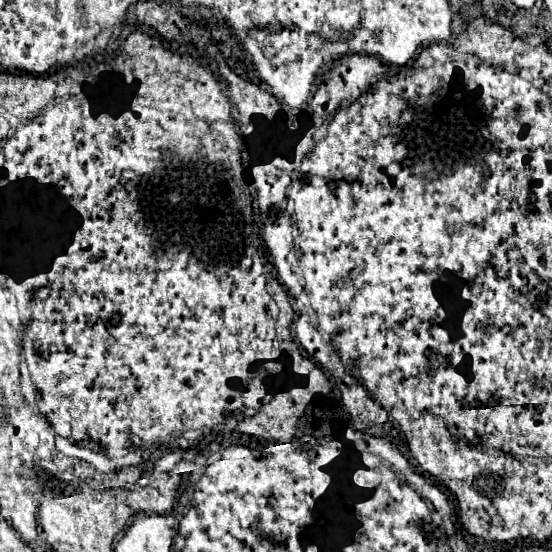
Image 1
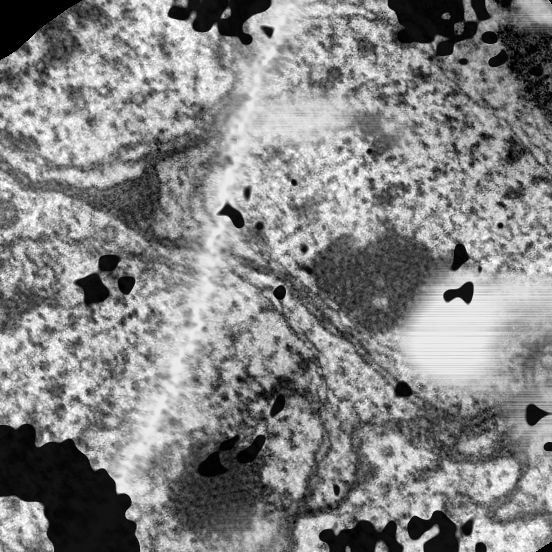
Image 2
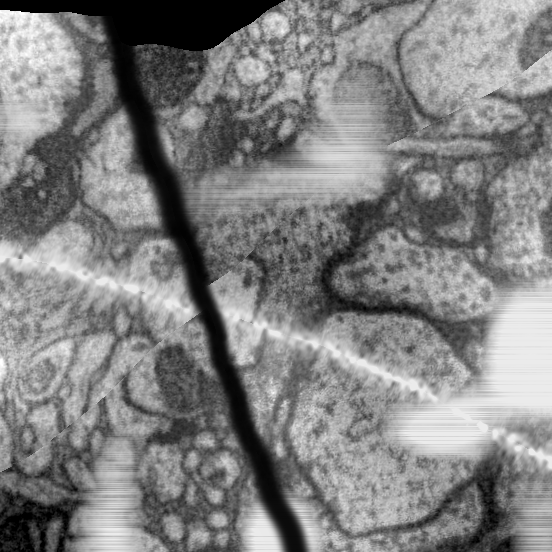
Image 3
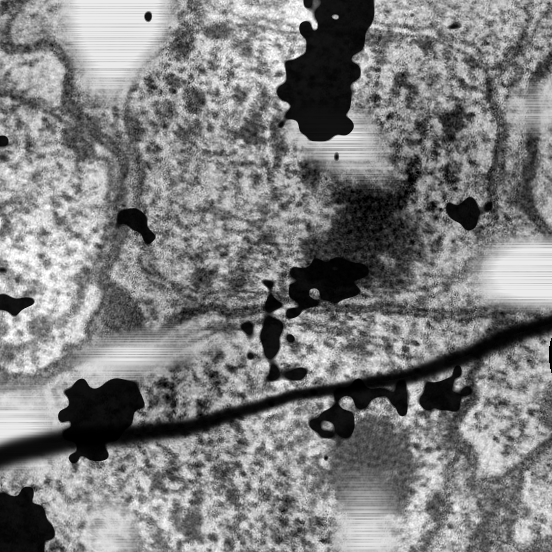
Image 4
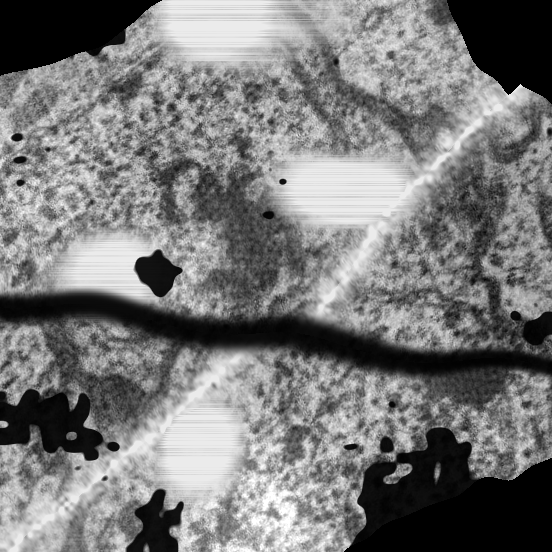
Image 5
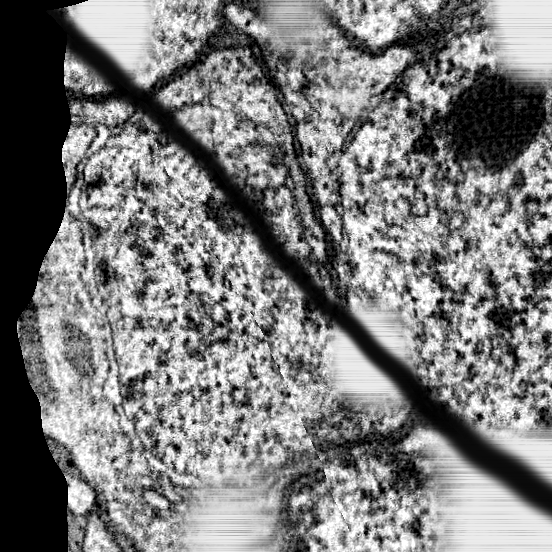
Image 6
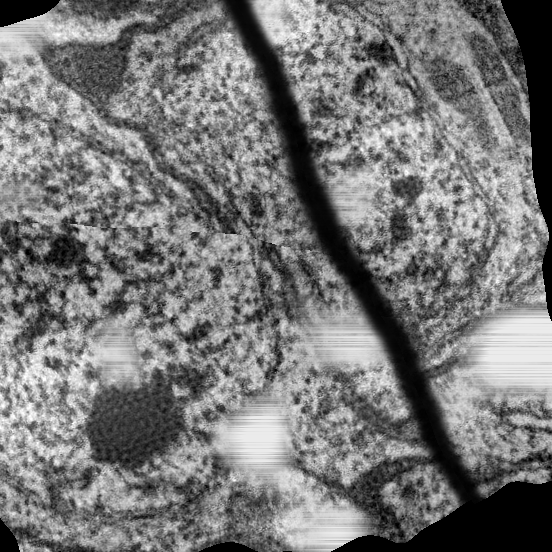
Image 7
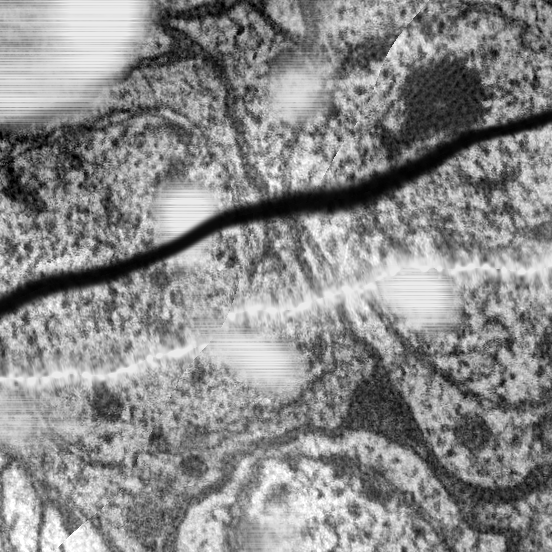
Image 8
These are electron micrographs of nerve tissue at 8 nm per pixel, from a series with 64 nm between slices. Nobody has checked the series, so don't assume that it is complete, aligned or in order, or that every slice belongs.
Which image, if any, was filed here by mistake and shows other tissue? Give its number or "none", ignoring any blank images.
3

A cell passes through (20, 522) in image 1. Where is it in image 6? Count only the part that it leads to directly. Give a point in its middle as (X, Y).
(73, 492)

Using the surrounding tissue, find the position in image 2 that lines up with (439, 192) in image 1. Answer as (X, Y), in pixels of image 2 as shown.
(188, 434)

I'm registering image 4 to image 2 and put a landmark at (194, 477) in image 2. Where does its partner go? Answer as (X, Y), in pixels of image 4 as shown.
(347, 475)

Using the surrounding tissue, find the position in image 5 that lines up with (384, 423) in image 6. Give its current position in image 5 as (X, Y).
(79, 363)

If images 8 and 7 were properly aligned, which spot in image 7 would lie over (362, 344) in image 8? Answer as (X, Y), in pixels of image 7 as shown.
(118, 119)

